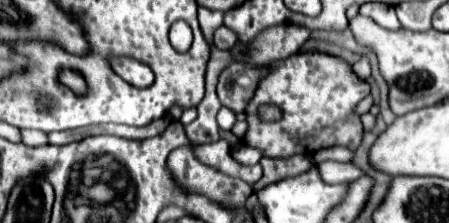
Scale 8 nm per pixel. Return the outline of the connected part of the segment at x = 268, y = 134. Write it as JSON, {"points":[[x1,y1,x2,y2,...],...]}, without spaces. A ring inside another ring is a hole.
{"points":[[296,52,284,60,270,62,270,72,260,80,254,96,246,104,248,130,244,144,258,148,266,158,290,158,294,154,312,156,330,146,346,146,356,152,364,128,354,110,366,94,370,94,370,84,354,76,352,66,338,56],[260,104,280,104,280,108,284,108,282,120,276,124,264,124,256,116],[322,118,328,118,328,122,322,122]]}

